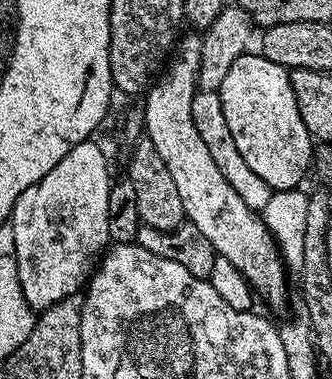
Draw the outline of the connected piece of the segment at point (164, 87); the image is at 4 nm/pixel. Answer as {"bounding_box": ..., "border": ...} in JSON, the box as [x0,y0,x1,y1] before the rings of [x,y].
{"bounding_box":[145,33,288,306],"border":[[[194,33],[195,35],[184,34],[177,39],[176,49],[169,61],[165,63],[164,69],[157,75],[156,81],[145,91],[145,137],[150,138],[152,148],[156,148],[156,152],[160,152],[160,160],[164,160],[164,164],[168,164],[168,172],[172,176],[172,181],[176,183],[176,192],[180,192],[180,204],[184,204],[185,221],[196,224],[196,228],[200,228],[200,232],[204,232],[208,244],[212,244],[217,257],[232,260],[232,264],[236,264],[236,268],[250,283],[259,299],[267,298],[272,305],[280,306],[286,300],[288,269],[286,263],[283,262],[278,245],[261,217],[255,211],[250,210],[248,204],[244,204],[244,200],[240,200],[240,192],[236,192],[236,188],[232,188],[232,184],[228,184],[228,180],[220,172],[220,168],[216,168],[216,160],[212,160],[204,140],[200,140],[200,132],[196,132],[196,124],[192,124],[192,100],[198,85],[202,39],[197,33]]]}

